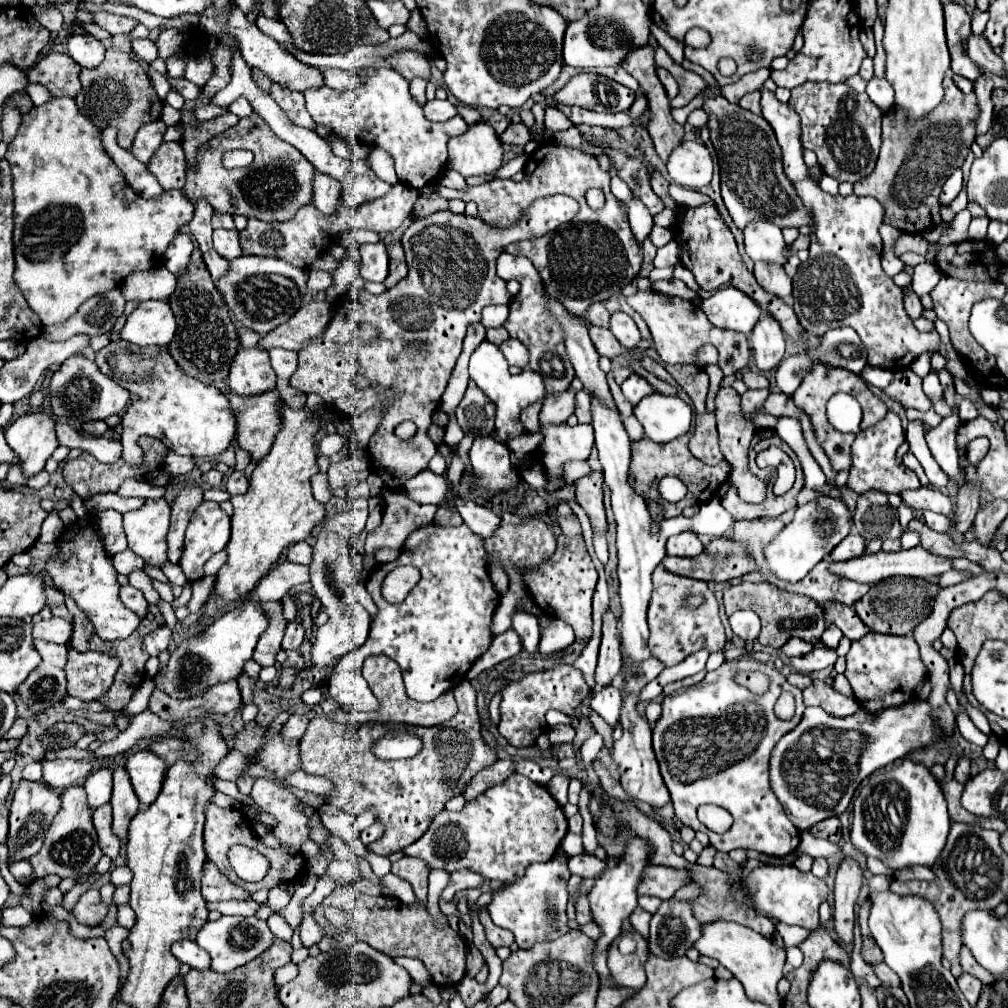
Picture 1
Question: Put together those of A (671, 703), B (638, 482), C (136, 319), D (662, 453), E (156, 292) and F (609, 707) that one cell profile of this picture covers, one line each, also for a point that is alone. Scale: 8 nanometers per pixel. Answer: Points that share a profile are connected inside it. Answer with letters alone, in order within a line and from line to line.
A
B D
C
E
F

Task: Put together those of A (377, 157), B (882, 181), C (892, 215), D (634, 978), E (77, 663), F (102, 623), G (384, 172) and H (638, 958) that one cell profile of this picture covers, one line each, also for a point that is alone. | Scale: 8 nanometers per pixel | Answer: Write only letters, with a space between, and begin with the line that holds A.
A G
B C
D H
E
F

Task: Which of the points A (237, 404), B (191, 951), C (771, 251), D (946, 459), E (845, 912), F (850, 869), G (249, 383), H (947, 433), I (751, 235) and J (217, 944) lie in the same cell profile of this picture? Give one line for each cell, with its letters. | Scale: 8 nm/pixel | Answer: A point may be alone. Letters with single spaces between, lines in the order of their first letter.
A
B
C I
D H
E F
G
J

